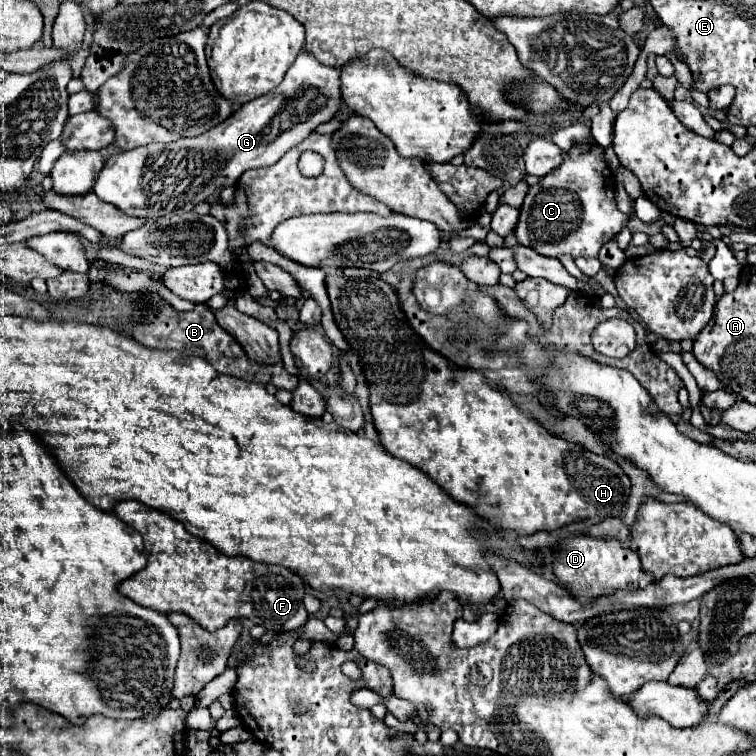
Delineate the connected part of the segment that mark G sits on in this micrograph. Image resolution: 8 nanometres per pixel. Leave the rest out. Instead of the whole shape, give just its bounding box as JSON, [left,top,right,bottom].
[93,49,339,219]

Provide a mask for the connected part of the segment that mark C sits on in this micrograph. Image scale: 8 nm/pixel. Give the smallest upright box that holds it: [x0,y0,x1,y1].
[515,141,627,259]

